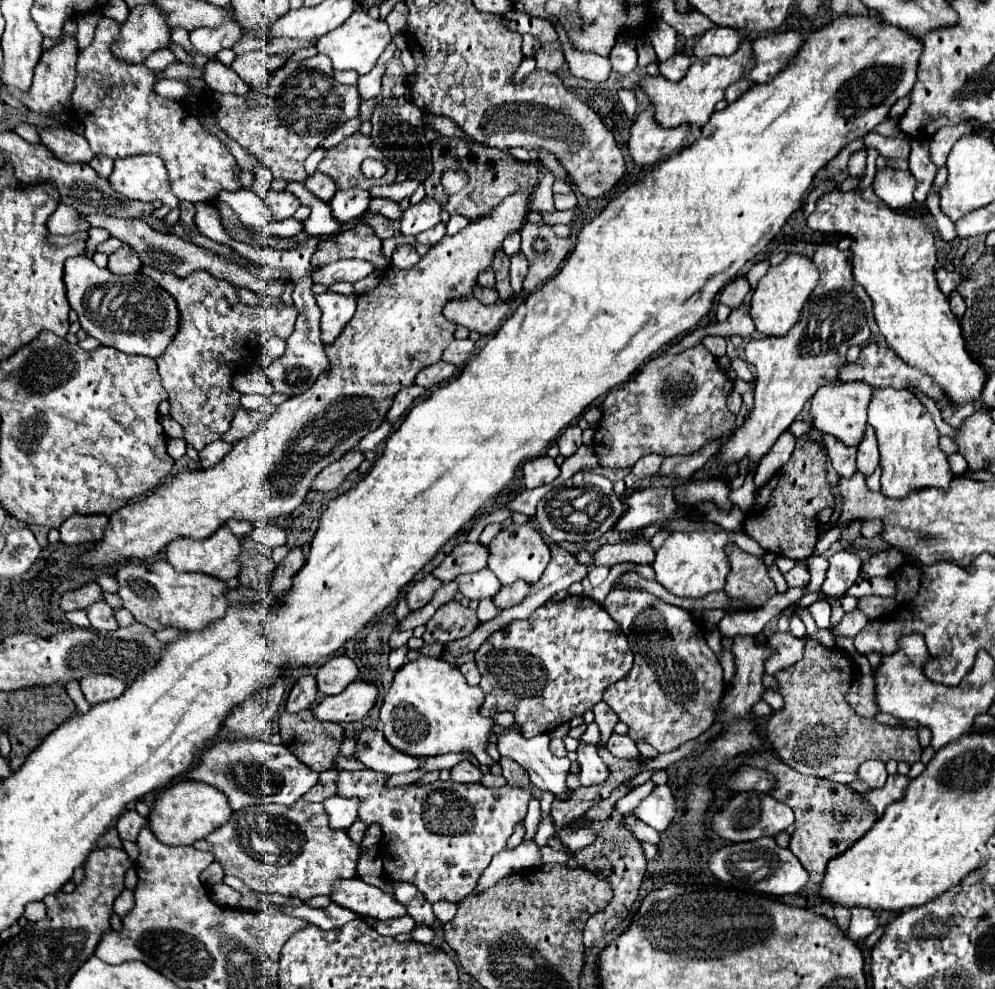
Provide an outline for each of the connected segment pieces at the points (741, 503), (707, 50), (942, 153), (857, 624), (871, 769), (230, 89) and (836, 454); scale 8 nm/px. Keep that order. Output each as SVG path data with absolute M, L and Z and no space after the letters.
M755 470L748 473L744 484L730 493L730 500L737 505L745 514L754 506L757 488L754 484Z
M716 27L706 31L698 43L694 45L692 53L696 59L712 57L712 55L732 55L738 49L740 33L730 27Z
M956 125L956 127L942 127L934 133L934 137L930 137L930 159L934 161L934 165L942 167L946 163L946 157L950 153L950 149L954 147L954 143L968 135L974 133L977 128L970 125Z
M856 609L852 613L846 613L844 619L838 625L830 627L830 631L832 631L834 637L850 637L850 639L854 639L856 633L860 633L860 629L866 625L866 621L868 621L866 615Z
M864 761L858 769L858 777L864 779L870 787L882 787L886 783L886 765L882 761Z
M208 61L204 67L204 81L212 91L220 93L236 93L246 95L248 85L224 63L220 61Z
M822 435L822 447L828 453L832 467L842 477L850 477L856 471L856 447L848 447L832 435Z

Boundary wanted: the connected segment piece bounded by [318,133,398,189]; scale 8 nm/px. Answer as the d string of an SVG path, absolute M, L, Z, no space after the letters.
M360 133L344 139L340 145L332 147L330 153L324 157L324 161L318 165L318 171L334 177L338 189L372 189L376 185L390 185L396 177L396 165L386 163L386 175L380 179L368 179L360 171L360 163L366 157L376 155L376 147L370 137L364 137Z

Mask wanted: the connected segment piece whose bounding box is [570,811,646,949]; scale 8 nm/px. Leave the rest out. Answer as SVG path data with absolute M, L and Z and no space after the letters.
M614 811L610 815L610 819L606 819L606 821L588 821L586 817L578 817L578 819L574 819L570 823L576 829L594 829L596 831L596 841L592 845L574 851L574 859L580 865L592 863L594 859L608 859L612 863L612 873L606 875L606 881L612 887L612 899L608 901L608 905L602 911L594 913L588 919L586 929L584 929L584 945L586 945L586 949L590 949L596 939L600 939L606 931L614 929L626 917L622 913L626 913L634 905L634 901L638 897L638 889L640 889L644 873L646 873L646 855L644 855L642 843L632 835L632 831L622 823L622 819L624 819L624 815Z

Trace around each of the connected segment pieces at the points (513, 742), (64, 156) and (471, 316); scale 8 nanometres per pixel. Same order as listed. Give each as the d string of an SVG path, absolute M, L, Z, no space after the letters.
M510 725L510 727L504 727L502 735L498 737L498 751L502 757L508 757L512 761L516 761L518 765L522 765L528 775L530 775L530 781L542 789L542 791L552 791L556 797L566 797L566 773L570 769L570 759L568 757L554 757L550 753L549 749L550 736L548 733L543 733L535 736L531 739L526 739L522 735L522 729L518 729L518 725Z
M66 127L38 129L38 135L40 135L40 143L64 163L78 163L78 161L88 163L90 159L94 159L94 153L88 147L86 137Z
M470 295L466 299L450 301L450 305L446 305L446 309L444 309L444 315L450 321L454 321L470 331L478 331L480 335L490 335L506 319L508 309L510 309L510 305L504 301L498 301L494 305L482 305L480 301L476 301Z

